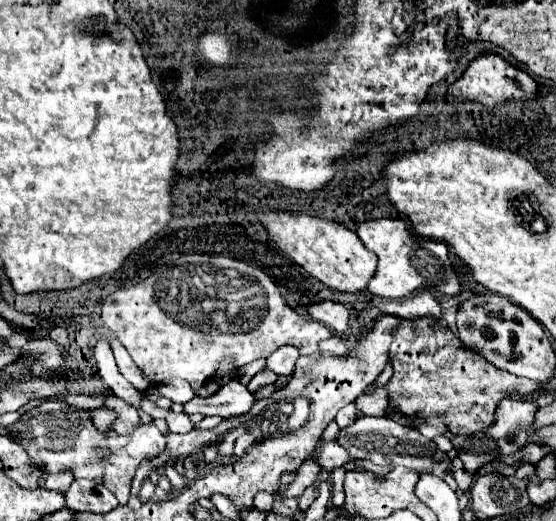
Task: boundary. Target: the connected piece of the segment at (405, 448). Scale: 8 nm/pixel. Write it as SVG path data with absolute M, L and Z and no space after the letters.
M364 416L358 418L354 424L350 424L348 428L342 428L338 434L338 444L356 460L370 460L380 468L410 468L410 470L428 470L430 466L434 466L436 460L444 460L446 454L438 452L434 448L434 444L424 438L416 428L412 426L402 426L398 422L394 422L388 416L376 418L376 416Z

